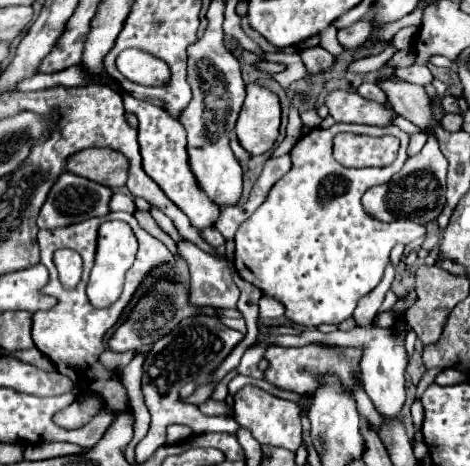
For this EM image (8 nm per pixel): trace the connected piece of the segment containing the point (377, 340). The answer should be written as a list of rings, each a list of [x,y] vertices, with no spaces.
[[[355,326],[349,332],[335,330],[335,332],[327,334],[314,329],[306,330],[300,335],[273,335],[271,338],[265,338],[257,346],[245,350],[245,354],[241,358],[241,364],[221,380],[211,398],[224,401],[227,397],[227,384],[237,374],[245,374],[245,376],[265,380],[265,374],[259,370],[258,364],[261,361],[261,356],[263,356],[263,350],[269,344],[279,344],[283,347],[301,347],[313,342],[325,342],[325,344],[337,344],[337,346],[363,346],[365,352],[363,352],[363,360],[361,360],[361,372],[363,372],[363,388],[365,388],[367,396],[373,400],[373,404],[375,404],[375,408],[381,416],[385,416],[385,418],[389,416],[389,420],[399,416],[399,412],[405,404],[405,366],[407,366],[407,360],[405,360],[405,346],[403,346],[401,340],[397,340],[393,336],[391,328],[357,328]]]

